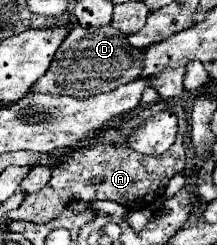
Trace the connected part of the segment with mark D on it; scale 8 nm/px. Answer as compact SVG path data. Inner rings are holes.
M77 24L59 46L59 52L55 54L55 60L47 70L47 74L31 90L67 94L75 98L105 94L121 84L137 80L141 74L141 58L143 58L143 50L131 48L127 36L123 36L115 28L103 26L89 30Z

